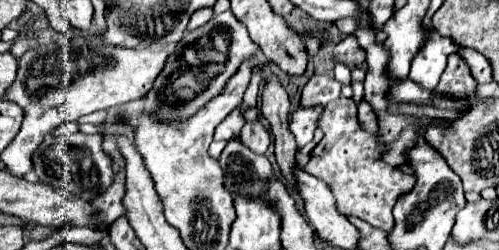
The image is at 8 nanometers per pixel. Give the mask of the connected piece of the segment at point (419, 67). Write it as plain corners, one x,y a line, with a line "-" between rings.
436,32
430,40
426,40
426,44
422,44
422,52
414,56
410,78
422,88
436,88
440,74
446,68
446,60
454,52
458,52
458,46

